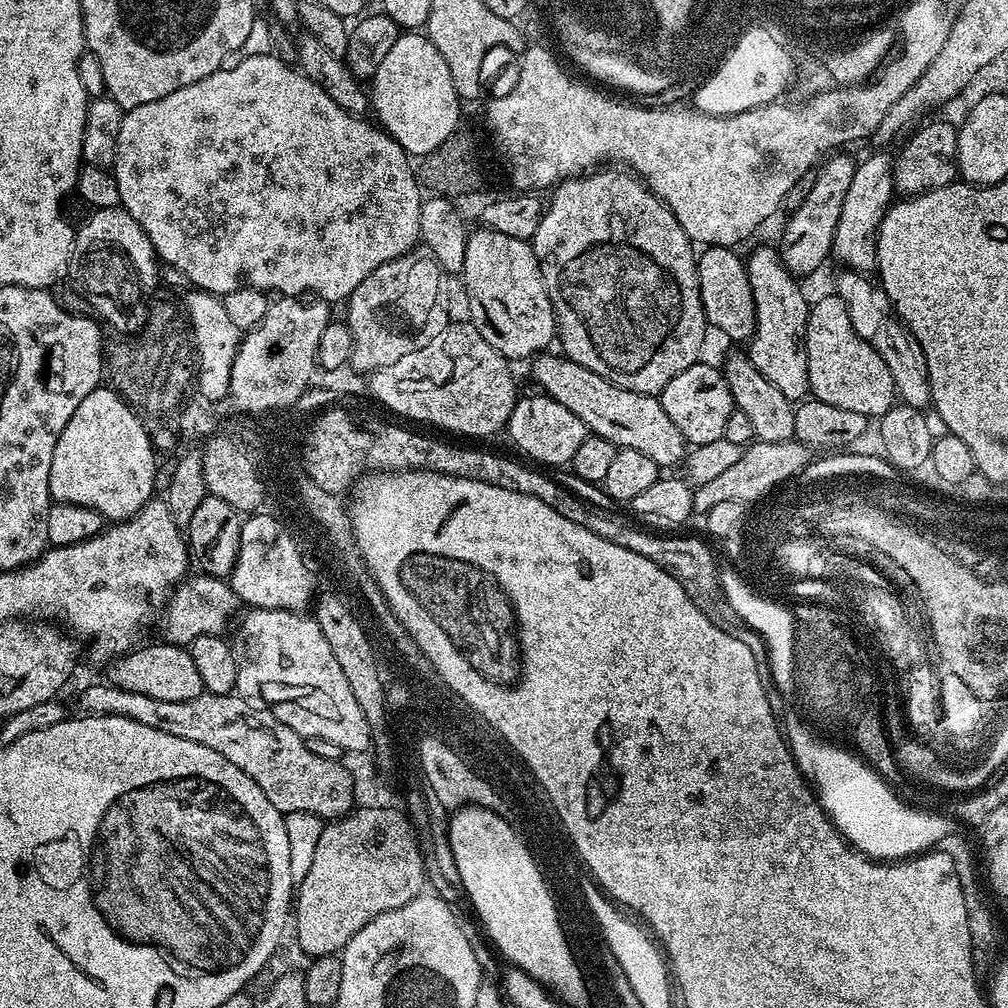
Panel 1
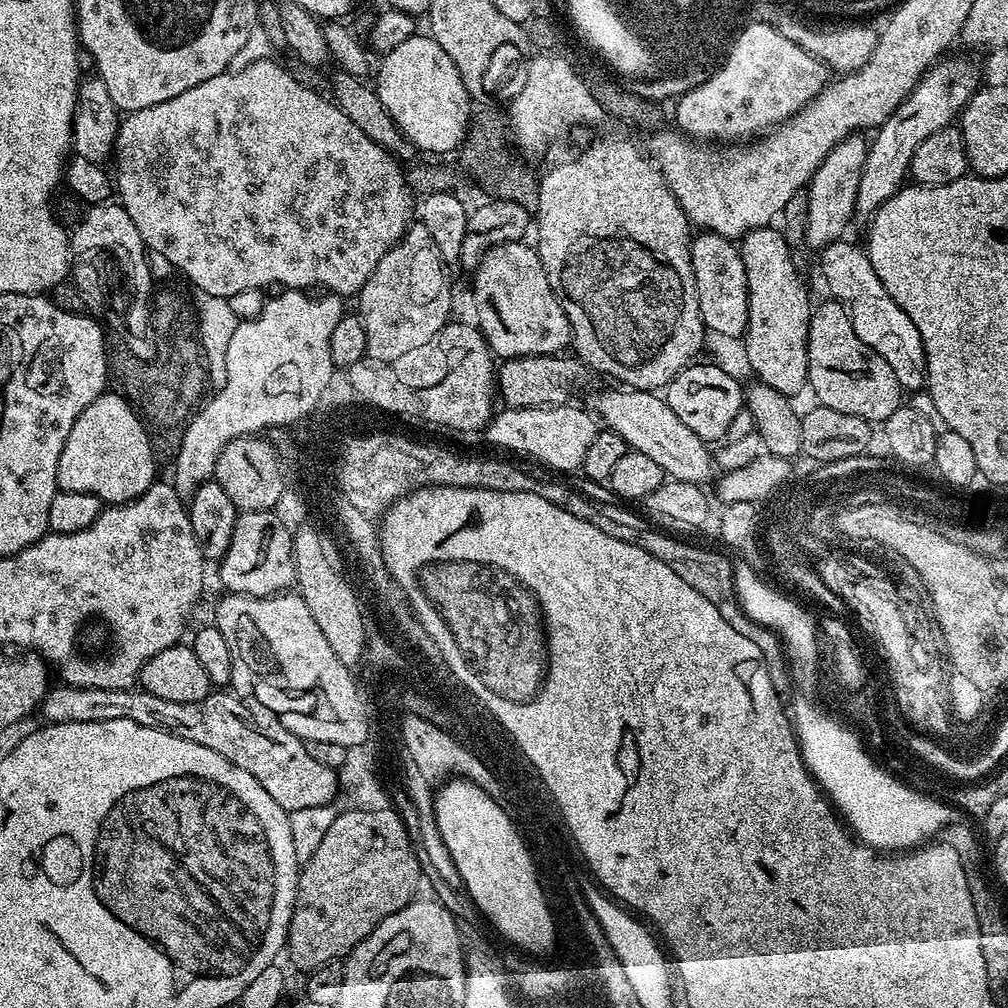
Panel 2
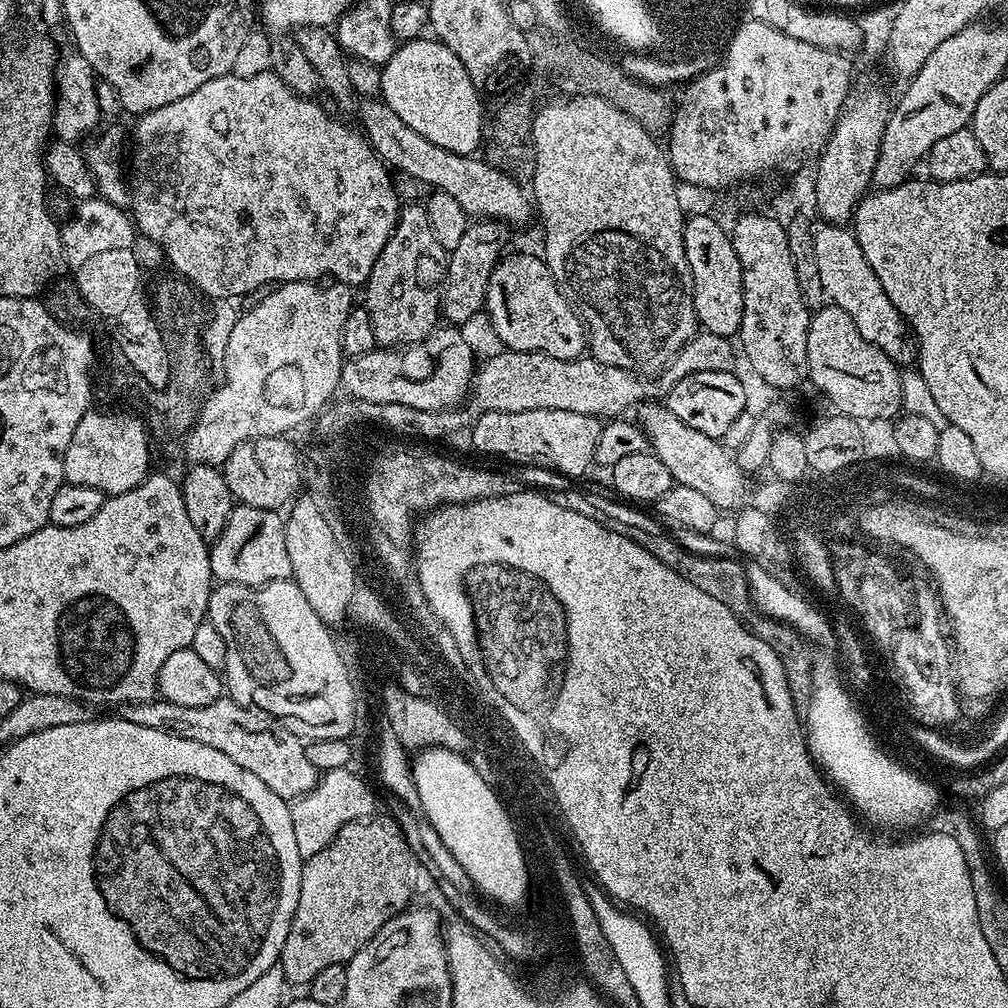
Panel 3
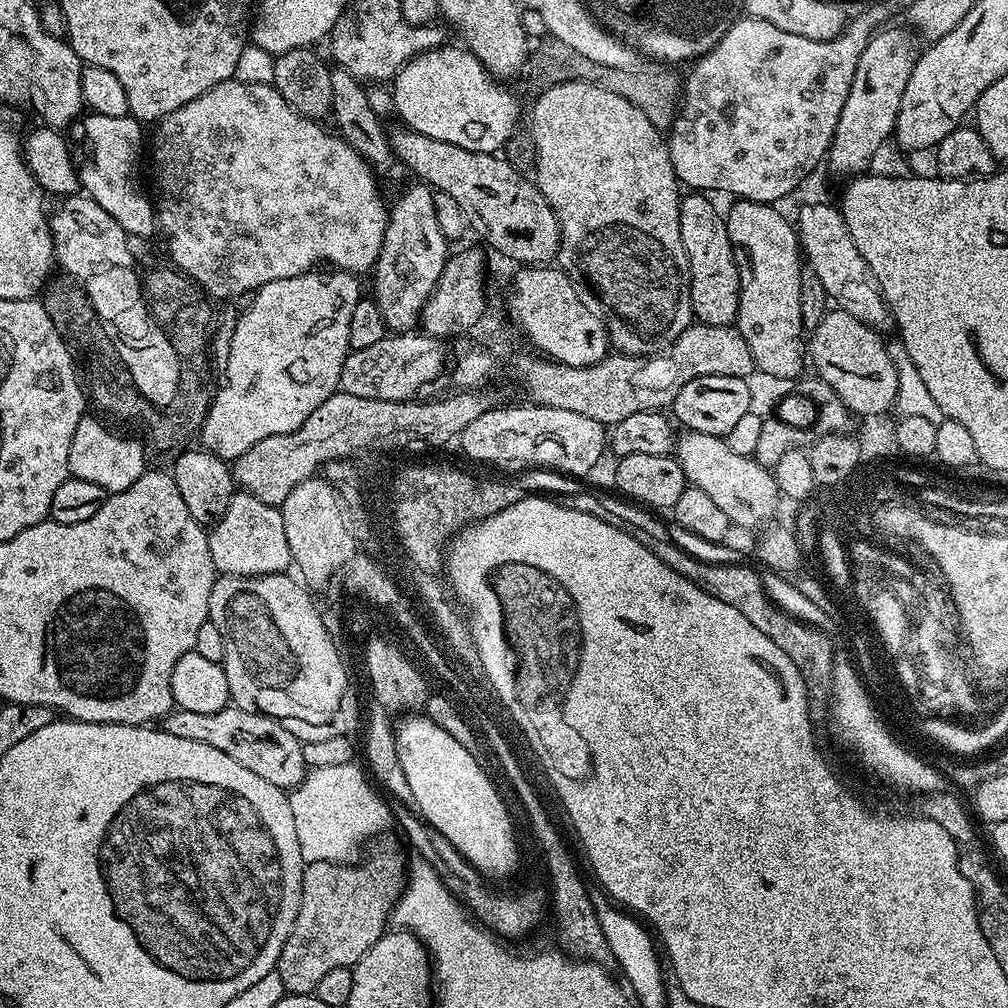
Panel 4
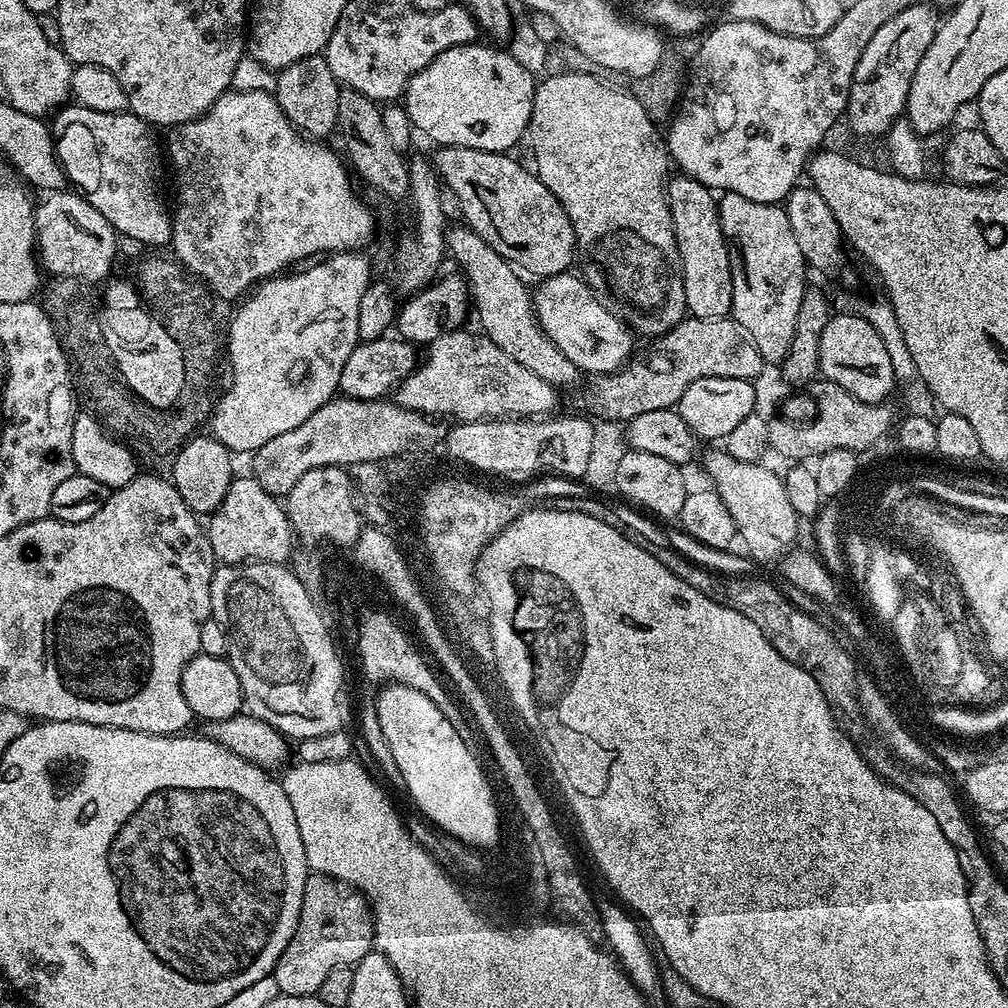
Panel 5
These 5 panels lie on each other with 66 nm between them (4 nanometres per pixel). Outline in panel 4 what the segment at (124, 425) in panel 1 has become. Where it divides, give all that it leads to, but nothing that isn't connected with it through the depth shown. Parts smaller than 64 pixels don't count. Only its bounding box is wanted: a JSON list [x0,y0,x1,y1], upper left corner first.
[68,418,146,493]

